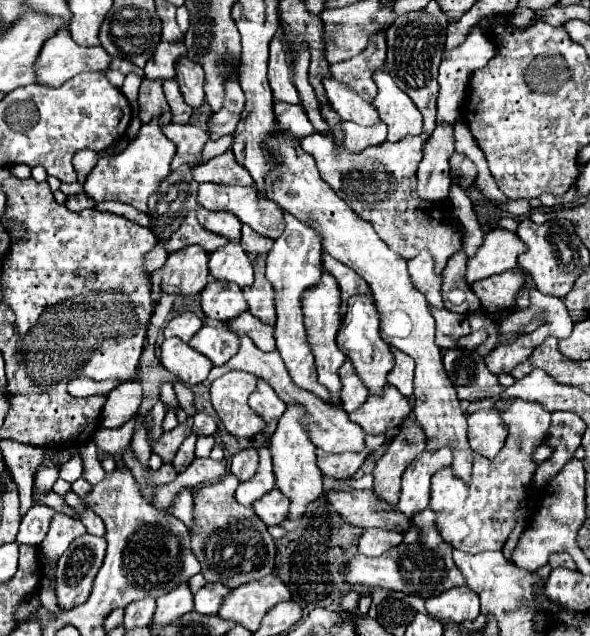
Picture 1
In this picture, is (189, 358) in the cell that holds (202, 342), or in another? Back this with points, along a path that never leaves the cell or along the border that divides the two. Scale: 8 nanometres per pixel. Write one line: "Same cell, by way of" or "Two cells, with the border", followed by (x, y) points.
Two cells, with the border (188, 342), (190, 347), (208, 357), (215, 366)

